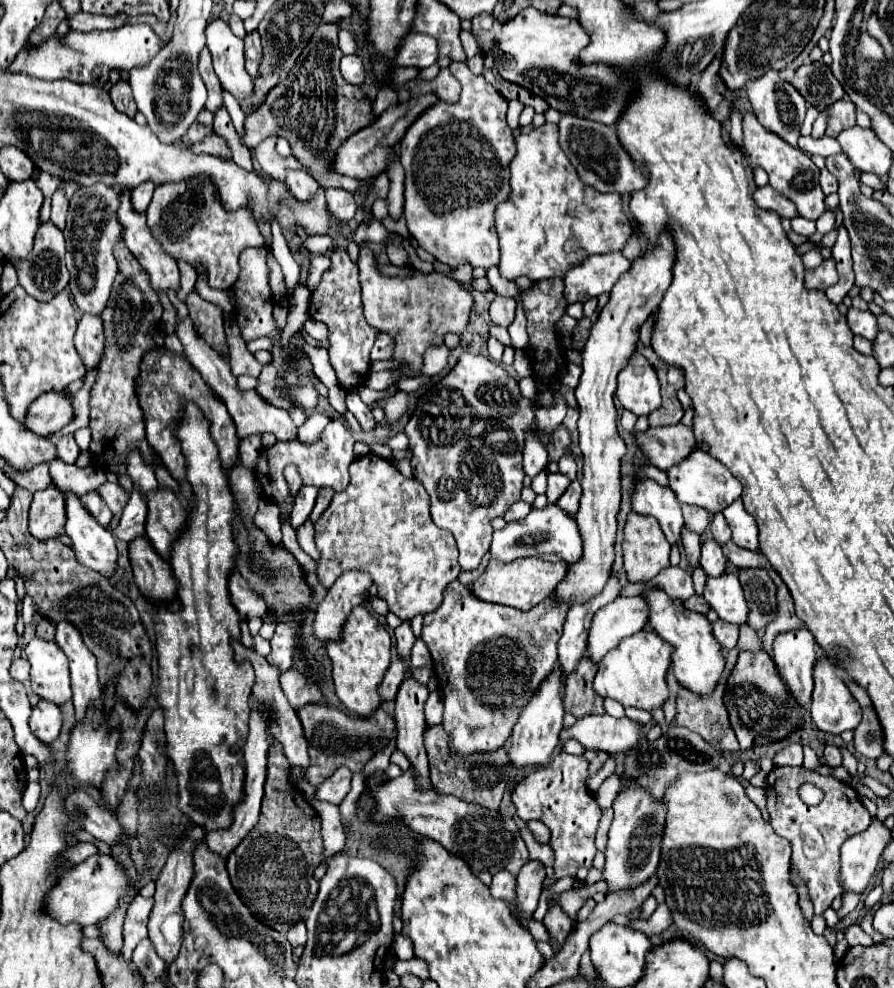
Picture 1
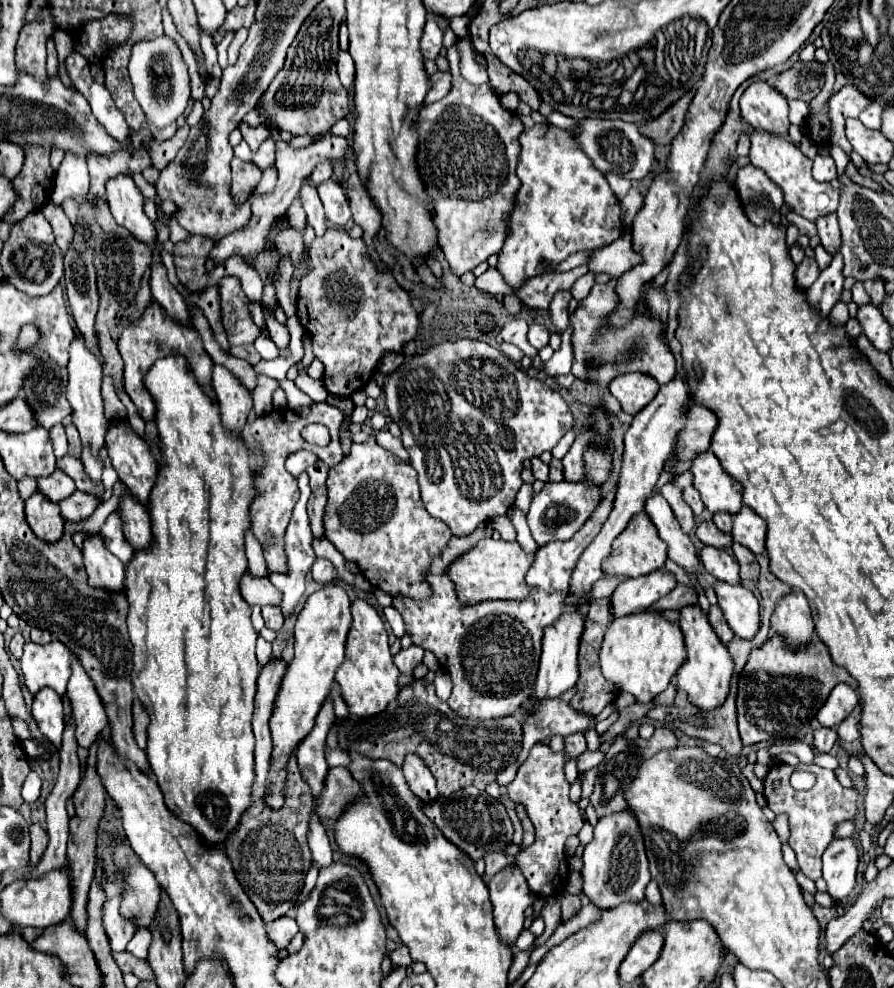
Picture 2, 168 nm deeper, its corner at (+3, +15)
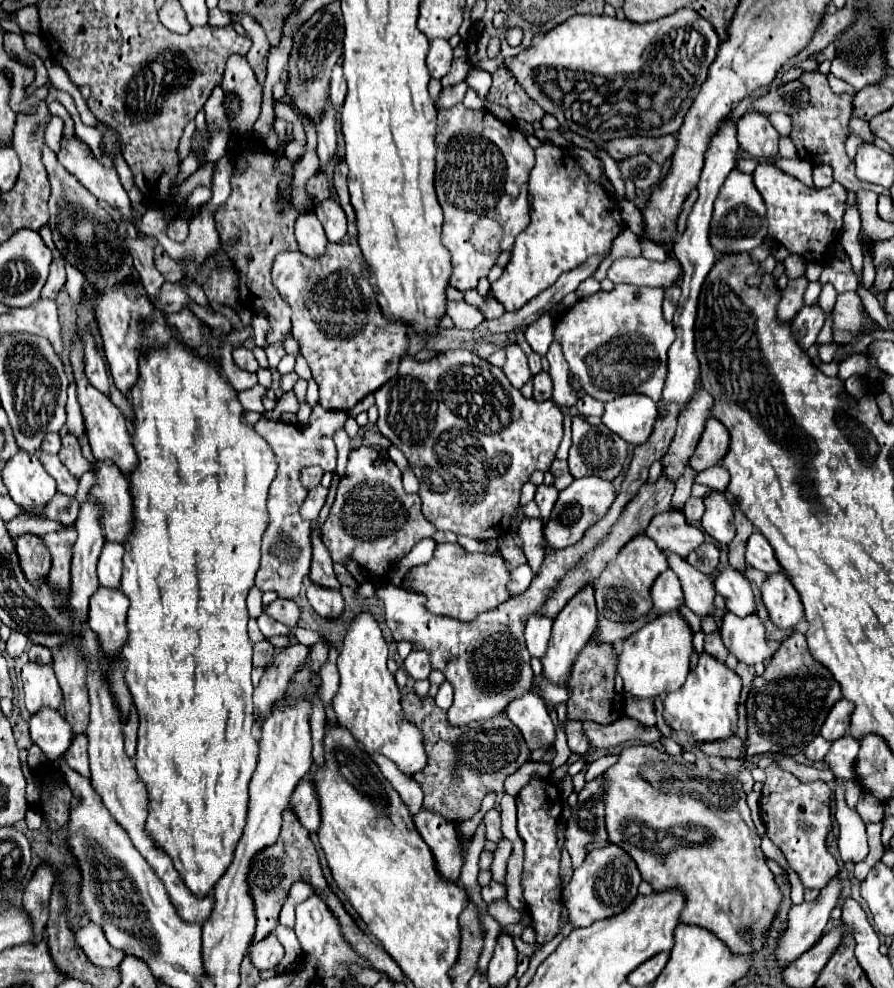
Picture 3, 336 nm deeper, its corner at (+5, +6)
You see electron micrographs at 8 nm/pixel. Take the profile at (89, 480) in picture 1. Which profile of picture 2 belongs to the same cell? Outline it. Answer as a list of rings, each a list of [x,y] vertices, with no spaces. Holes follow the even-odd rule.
[[[56,470],[54,476],[50,476],[48,480],[38,480],[38,490],[48,492],[46,498],[50,498],[52,502],[62,502],[74,494],[76,486],[74,486],[74,480],[70,480],[70,476]]]

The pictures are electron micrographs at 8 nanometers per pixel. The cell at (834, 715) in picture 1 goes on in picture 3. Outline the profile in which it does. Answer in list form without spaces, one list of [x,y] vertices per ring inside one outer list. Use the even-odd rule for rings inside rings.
[[[846,699],[836,701],[836,705],[828,713],[828,717],[826,717],[820,733],[828,741],[834,741],[834,739],[844,737],[848,733],[848,729],[850,729],[850,715],[852,715],[852,711],[854,711],[852,701],[846,701]]]

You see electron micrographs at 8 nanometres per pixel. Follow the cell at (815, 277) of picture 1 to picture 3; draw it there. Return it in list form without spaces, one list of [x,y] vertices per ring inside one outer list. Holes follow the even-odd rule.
[[[804,275],[788,281],[788,287],[782,291],[782,299],[778,303],[778,319],[780,321],[792,321],[796,317],[796,313],[804,305],[806,287],[808,287],[808,279]]]

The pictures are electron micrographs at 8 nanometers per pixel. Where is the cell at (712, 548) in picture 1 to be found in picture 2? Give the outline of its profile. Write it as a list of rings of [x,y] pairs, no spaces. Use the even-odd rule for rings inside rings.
[[[706,546],[700,554],[700,560],[702,560],[704,570],[710,572],[716,580],[722,580],[722,582],[728,582],[728,584],[740,584],[738,562],[726,550]]]

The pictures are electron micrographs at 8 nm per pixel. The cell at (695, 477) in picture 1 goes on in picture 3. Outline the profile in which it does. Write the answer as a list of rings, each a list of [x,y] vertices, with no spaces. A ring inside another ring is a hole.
[[[708,489],[704,497],[704,505],[706,505],[706,511],[700,521],[702,529],[708,535],[712,535],[720,545],[728,545],[734,539],[736,529],[734,529],[732,505],[726,493],[718,489]]]

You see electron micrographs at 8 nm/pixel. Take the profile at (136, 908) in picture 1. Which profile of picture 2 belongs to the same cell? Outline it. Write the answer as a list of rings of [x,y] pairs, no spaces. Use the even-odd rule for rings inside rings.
[[[114,896],[104,902],[102,924],[104,924],[104,932],[110,940],[112,952],[126,950],[128,940],[134,936],[134,928],[130,928],[130,924],[126,924],[126,920],[122,920],[122,916],[120,916],[120,898],[122,896]]]

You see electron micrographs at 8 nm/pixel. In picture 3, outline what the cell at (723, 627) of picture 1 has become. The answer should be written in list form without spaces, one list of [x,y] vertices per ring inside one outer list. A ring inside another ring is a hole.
[[[712,631],[712,633],[706,635],[704,651],[708,651],[710,655],[714,655],[718,661],[726,661],[728,649],[724,647],[724,643],[722,643],[722,639],[720,639],[720,631]]]

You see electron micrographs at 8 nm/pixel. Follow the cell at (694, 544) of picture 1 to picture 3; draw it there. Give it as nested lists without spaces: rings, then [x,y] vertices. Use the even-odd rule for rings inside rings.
[[[698,387],[688,409],[684,409],[680,413],[676,435],[674,435],[666,455],[660,459],[664,471],[668,473],[668,477],[672,477],[672,481],[678,481],[682,477],[682,473],[688,465],[688,459],[694,453],[698,439],[704,431],[704,423],[710,415],[710,407],[712,407],[710,393],[704,391],[702,387]]]

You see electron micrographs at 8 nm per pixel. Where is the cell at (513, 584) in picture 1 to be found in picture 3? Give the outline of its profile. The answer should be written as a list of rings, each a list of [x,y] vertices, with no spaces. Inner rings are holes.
[[[438,543],[434,557],[418,567],[412,567],[404,579],[404,587],[428,597],[428,611],[458,621],[474,621],[480,613],[496,609],[512,595],[508,591],[510,571],[500,553],[468,553],[458,543]]]

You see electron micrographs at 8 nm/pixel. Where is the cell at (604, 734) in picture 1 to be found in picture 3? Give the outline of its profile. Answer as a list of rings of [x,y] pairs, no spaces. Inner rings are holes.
[[[534,693],[514,699],[506,707],[506,717],[520,729],[528,749],[544,749],[556,741],[556,727],[546,711],[546,705]]]

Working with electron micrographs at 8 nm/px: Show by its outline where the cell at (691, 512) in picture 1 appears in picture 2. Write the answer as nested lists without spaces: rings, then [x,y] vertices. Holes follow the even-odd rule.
[[[694,486],[684,488],[684,500],[686,500],[686,504],[692,508],[694,516],[698,516],[698,514],[704,510],[704,504],[702,504],[702,500],[700,500],[700,494],[698,494],[698,490],[696,490]]]

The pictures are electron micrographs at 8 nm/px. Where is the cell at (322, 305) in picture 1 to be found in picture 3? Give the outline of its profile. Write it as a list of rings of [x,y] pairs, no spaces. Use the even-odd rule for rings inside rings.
[[[328,243],[326,253],[318,259],[304,257],[300,251],[278,253],[272,283],[292,307],[292,335],[320,387],[324,409],[350,411],[360,399],[396,375],[410,343],[408,325],[384,317],[358,245]]]

